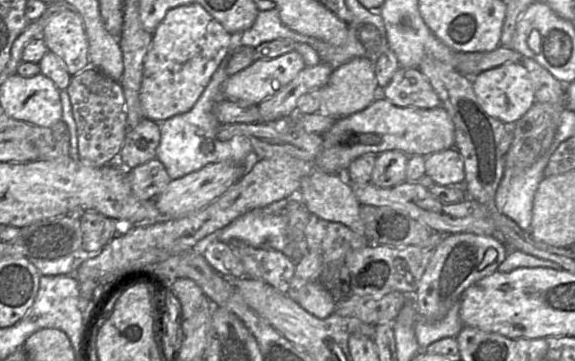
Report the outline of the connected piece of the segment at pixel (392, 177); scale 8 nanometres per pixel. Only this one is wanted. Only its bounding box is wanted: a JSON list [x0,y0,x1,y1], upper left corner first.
[371,150,409,188]

